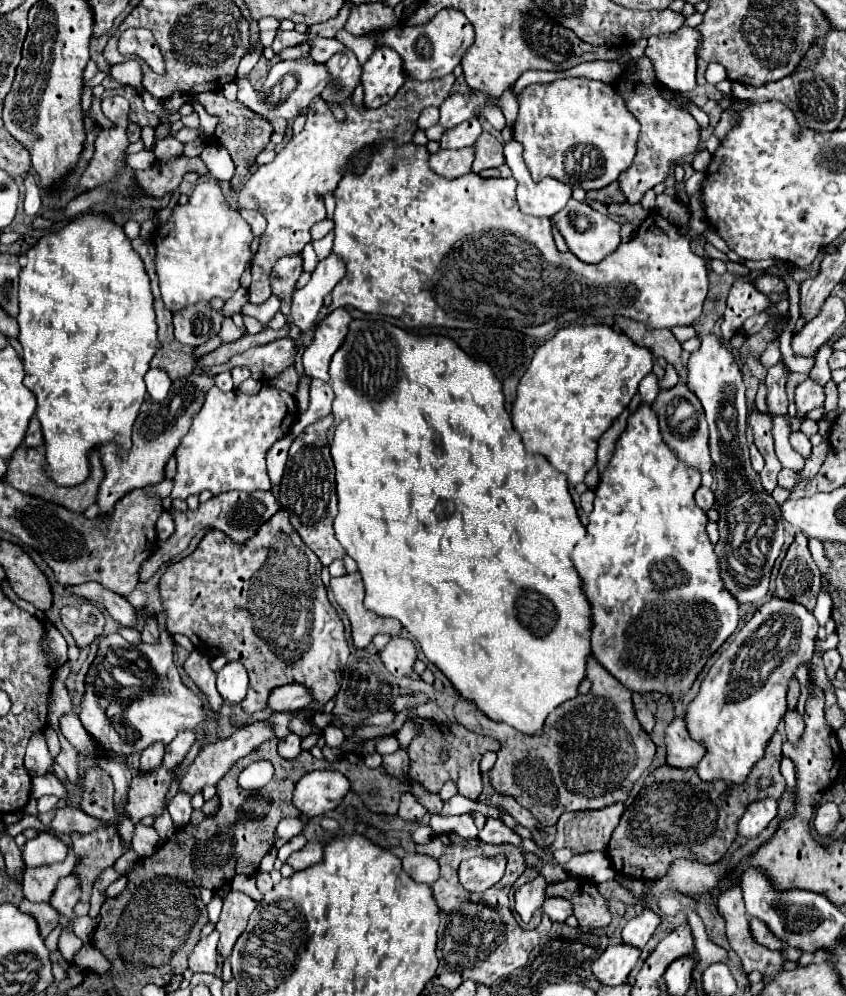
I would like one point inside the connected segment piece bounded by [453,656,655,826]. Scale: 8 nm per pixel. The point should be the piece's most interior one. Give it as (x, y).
(593, 749)

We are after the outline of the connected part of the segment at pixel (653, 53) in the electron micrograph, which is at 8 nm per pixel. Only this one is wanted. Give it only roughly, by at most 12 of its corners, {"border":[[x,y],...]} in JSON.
{"border":[[699,32],[649,38],[645,56],[675,92],[695,88]]}

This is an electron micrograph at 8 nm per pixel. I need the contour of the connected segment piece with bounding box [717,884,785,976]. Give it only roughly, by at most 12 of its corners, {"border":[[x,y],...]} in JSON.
{"border":[[741,886],[717,896],[731,950],[743,970],[775,976],[785,964],[749,934]]}

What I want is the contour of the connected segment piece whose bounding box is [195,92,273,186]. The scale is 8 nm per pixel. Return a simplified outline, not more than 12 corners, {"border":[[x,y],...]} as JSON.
{"border":[[221,92],[197,102],[219,118],[215,144],[229,150],[241,186],[269,144],[271,124]]}

